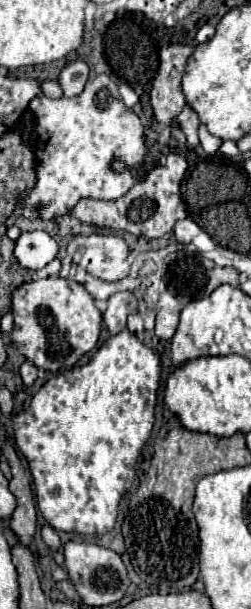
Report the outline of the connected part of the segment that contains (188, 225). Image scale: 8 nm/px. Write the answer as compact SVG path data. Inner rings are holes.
M186 217L174 225L174 235L180 244L195 243L195 237L204 231L197 223L194 223L192 217Z

